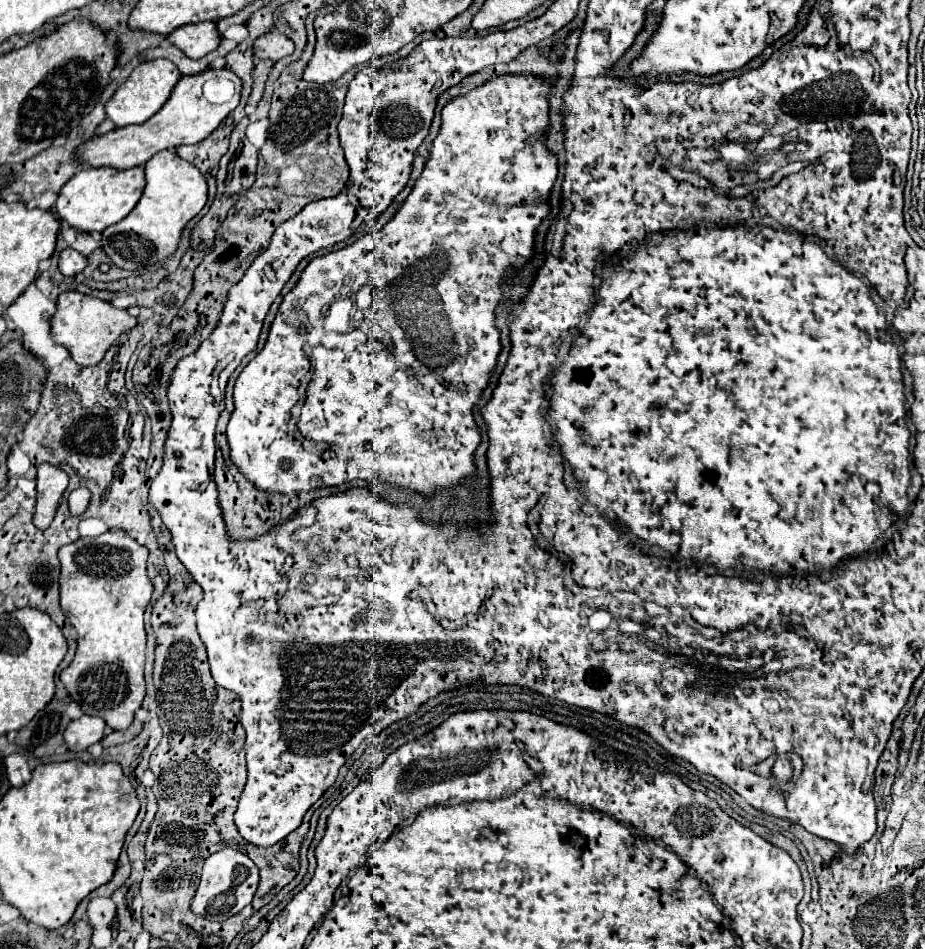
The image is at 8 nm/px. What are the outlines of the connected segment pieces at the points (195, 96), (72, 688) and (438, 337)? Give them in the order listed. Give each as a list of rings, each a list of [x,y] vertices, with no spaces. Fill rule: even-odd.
[[[228,68],[204,70],[200,74],[182,76],[172,92],[172,100],[164,106],[148,124],[132,128],[116,128],[104,136],[94,136],[90,142],[78,148],[78,158],[94,168],[114,166],[118,170],[146,164],[156,152],[166,148],[178,148],[182,144],[198,144],[206,140],[240,104],[242,80]]]
[[[124,530],[104,532],[96,538],[78,538],[72,544],[60,548],[58,558],[62,562],[60,570],[60,606],[78,632],[78,650],[72,664],[60,674],[62,684],[70,692],[70,698],[82,708],[84,714],[100,716],[112,730],[126,730],[134,712],[142,706],[146,696],[144,686],[144,650],[146,650],[146,632],[144,632],[144,610],[150,604],[154,584],[148,578],[146,562],[148,548],[140,546]]]
[[[508,74],[508,78],[500,76],[472,90],[470,94],[448,102],[442,110],[440,134],[436,136],[430,148],[430,160],[426,162],[424,172],[416,180],[410,196],[404,200],[394,218],[380,232],[366,234],[358,242],[342,250],[316,256],[304,268],[300,282],[292,288],[292,292],[284,296],[284,302],[272,322],[264,350],[258,352],[256,358],[248,362],[248,366],[240,372],[234,386],[234,412],[226,430],[228,444],[234,464],[250,482],[254,482],[256,488],[264,492],[288,494],[312,490],[312,476],[318,476],[322,480],[322,486],[338,486],[342,482],[362,478],[368,482],[374,480],[396,482],[402,488],[416,490],[416,493],[423,497],[437,497],[436,488],[457,494],[458,483],[466,476],[474,474],[472,454],[480,444],[480,434],[472,418],[472,406],[478,402],[480,392],[486,388],[490,372],[496,366],[496,358],[502,348],[500,334],[494,328],[494,308],[502,298],[500,282],[512,266],[522,266],[532,256],[534,230],[550,210],[548,196],[558,174],[558,162],[552,156],[552,152],[544,146],[544,128],[548,126],[548,90],[550,84],[532,74]],[[440,254],[446,254],[448,260],[444,272],[440,266],[442,262]],[[363,284],[372,288],[374,296],[374,304],[370,306],[366,318],[362,321],[351,321],[350,317],[346,332],[328,332],[324,328],[324,318],[328,316],[330,306],[342,298],[351,298],[351,293]]]

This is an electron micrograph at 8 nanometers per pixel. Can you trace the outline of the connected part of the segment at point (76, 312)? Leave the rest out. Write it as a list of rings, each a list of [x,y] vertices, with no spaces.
[[[70,290],[58,296],[58,310],[52,318],[52,336],[58,344],[70,350],[70,356],[76,364],[94,366],[104,358],[104,354],[118,340],[118,336],[136,328],[136,324],[138,320],[126,310],[118,310],[110,302]]]

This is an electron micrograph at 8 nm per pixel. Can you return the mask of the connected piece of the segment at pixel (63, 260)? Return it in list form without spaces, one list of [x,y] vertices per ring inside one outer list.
[[[68,248],[68,250],[62,250],[58,268],[60,268],[60,272],[62,272],[64,276],[76,276],[76,274],[80,274],[80,272],[86,268],[86,264],[88,264],[88,262],[86,262],[86,258],[84,258],[80,252]]]

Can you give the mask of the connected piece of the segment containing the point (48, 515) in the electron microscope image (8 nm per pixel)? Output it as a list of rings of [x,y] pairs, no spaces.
[[[52,464],[38,466],[38,496],[36,496],[36,512],[34,512],[34,526],[46,530],[56,516],[58,502],[68,488],[68,474]]]

